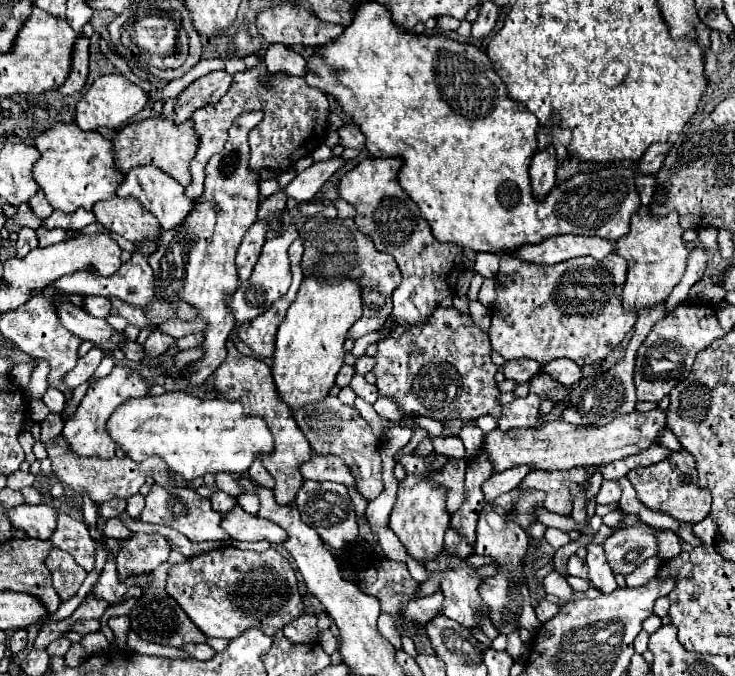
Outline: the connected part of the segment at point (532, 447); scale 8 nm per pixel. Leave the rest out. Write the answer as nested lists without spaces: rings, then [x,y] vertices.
[[[631,411],[615,417],[607,427],[579,427],[567,425],[563,421],[549,421],[545,425],[529,427],[529,429],[511,429],[511,433],[503,433],[501,429],[493,429],[485,435],[485,451],[493,465],[495,473],[501,473],[509,467],[527,465],[531,471],[555,471],[555,469],[573,469],[587,465],[607,465],[615,459],[623,459],[647,449],[655,443],[657,433],[665,427],[663,411]]]

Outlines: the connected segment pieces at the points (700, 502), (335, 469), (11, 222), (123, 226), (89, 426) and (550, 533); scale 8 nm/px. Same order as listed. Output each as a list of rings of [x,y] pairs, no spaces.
[[[671,451],[671,455],[659,463],[629,471],[627,479],[633,483],[639,501],[653,511],[667,513],[683,523],[699,523],[709,515],[711,495],[705,489],[699,489],[695,459],[689,451]]]
[[[313,451],[311,459],[301,463],[301,475],[303,479],[313,479],[313,481],[337,481],[347,487],[355,485],[355,479],[351,477],[351,471],[347,469],[347,465],[331,453],[321,457],[319,453]]]
[[[27,203],[19,205],[19,207],[17,207],[17,213],[5,221],[5,229],[7,229],[7,231],[21,231],[23,227],[31,227],[31,229],[41,227],[41,219],[37,219],[37,217],[31,213],[31,209],[29,209]]]
[[[115,195],[107,201],[99,201],[93,207],[93,213],[101,225],[129,241],[139,241],[139,237],[159,237],[159,223],[135,197]]]
[[[115,365],[113,371],[103,377],[103,379],[97,379],[93,385],[89,385],[81,405],[77,407],[77,411],[65,421],[65,427],[63,427],[63,439],[67,441],[69,449],[73,453],[77,453],[79,457],[95,457],[95,459],[111,459],[115,457],[115,441],[111,441],[111,437],[107,437],[107,431],[105,431],[105,423],[107,423],[107,417],[123,403],[127,401],[129,397],[139,397],[139,395],[147,395],[149,391],[149,385],[145,383],[145,379],[129,369],[129,367],[123,367],[123,365]]]
[[[547,527],[547,531],[545,531],[545,539],[547,539],[547,543],[553,547],[553,549],[559,549],[559,547],[563,547],[563,545],[567,545],[571,539],[569,539],[569,535],[565,533],[565,531],[561,531],[561,529],[553,529],[553,527]]]

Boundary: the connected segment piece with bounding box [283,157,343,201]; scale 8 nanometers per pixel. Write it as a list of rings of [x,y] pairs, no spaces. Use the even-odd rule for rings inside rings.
[[[333,157],[329,161],[313,163],[309,169],[297,173],[297,177],[283,189],[287,199],[295,201],[311,201],[315,193],[323,187],[323,183],[343,165],[339,157]]]

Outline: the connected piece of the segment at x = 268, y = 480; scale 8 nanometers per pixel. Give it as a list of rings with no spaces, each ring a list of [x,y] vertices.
[[[253,461],[253,465],[249,467],[249,475],[251,475],[251,479],[253,481],[257,481],[259,485],[263,485],[263,487],[269,487],[269,489],[273,489],[273,477],[267,473],[267,469],[263,467],[263,463],[261,461]]]

